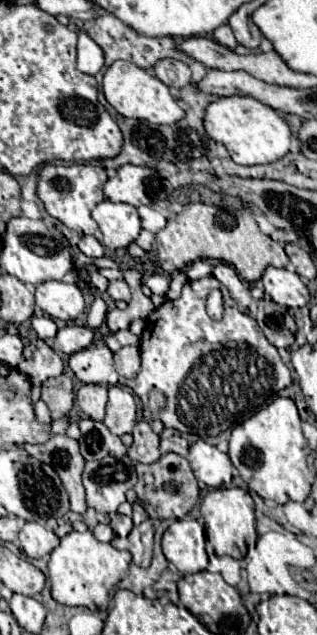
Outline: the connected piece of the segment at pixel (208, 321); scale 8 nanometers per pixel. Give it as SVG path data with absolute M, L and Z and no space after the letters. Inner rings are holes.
M213 275L199 281L187 281L179 299L165 301L147 317L139 353L141 373L133 381L123 379L117 373L111 349L103 343L73 353L69 357L69 367L83 383L131 387L139 395L147 419L159 419L165 427L181 433L195 433L199 437L219 435L225 429L241 425L241 421L253 417L253 413L267 405L277 391L293 383L289 367L267 341L257 321L237 309L229 291ZM215 287L223 293L225 301L221 321L213 321L205 309L207 295ZM153 389L167 399L167 405L161 411L149 409L149 393Z

